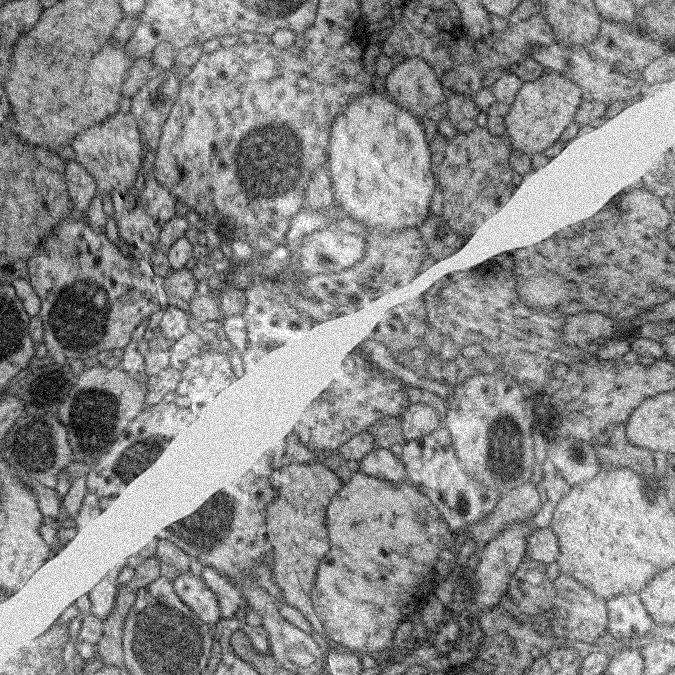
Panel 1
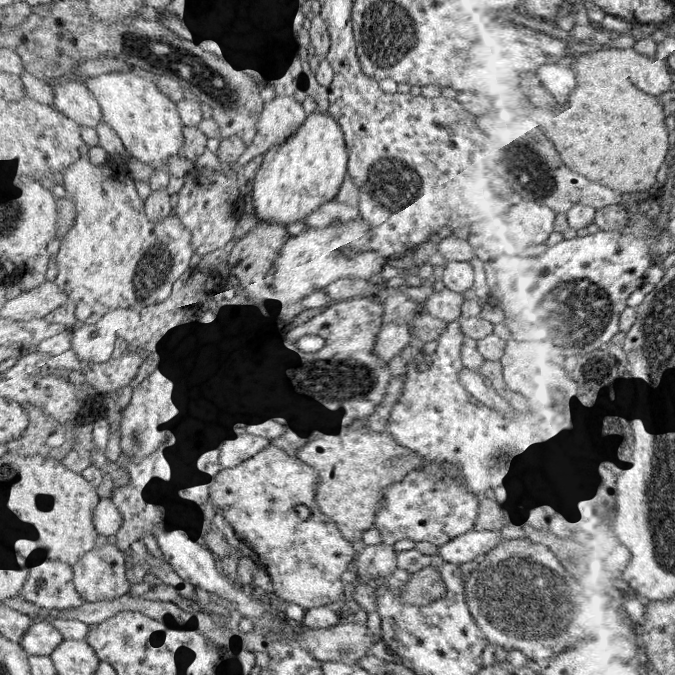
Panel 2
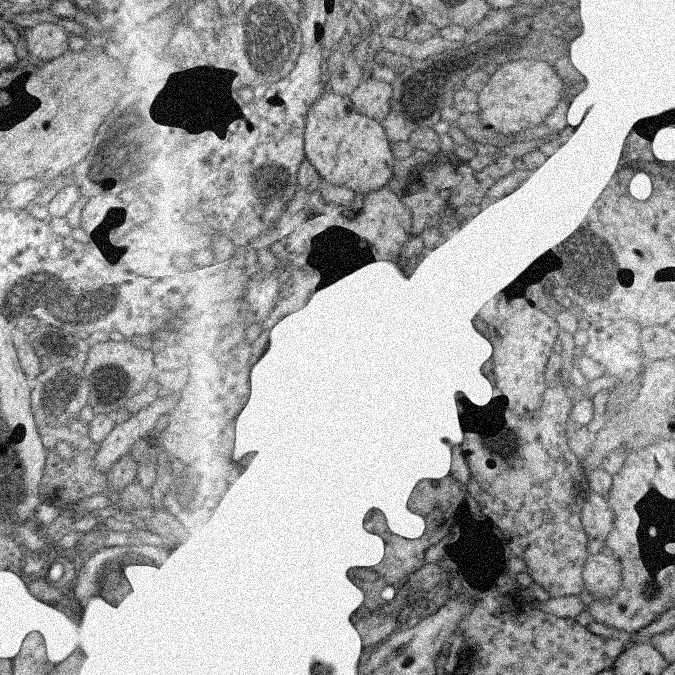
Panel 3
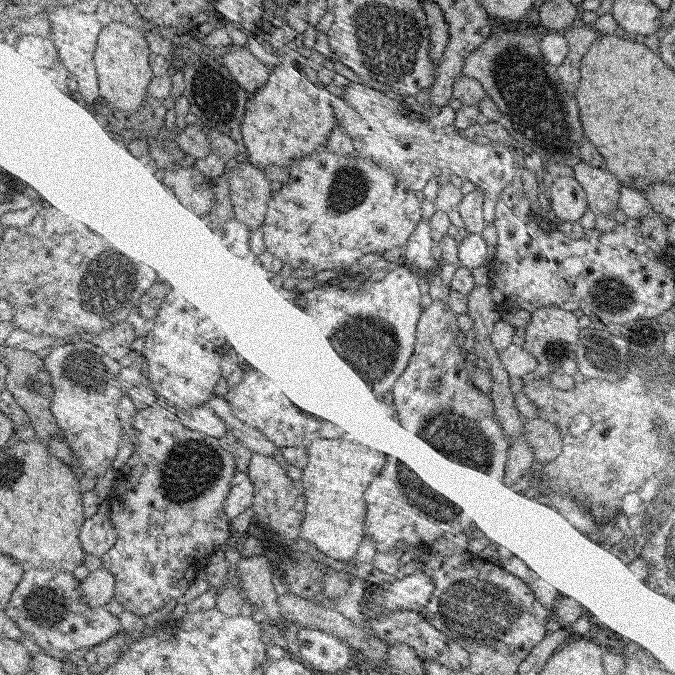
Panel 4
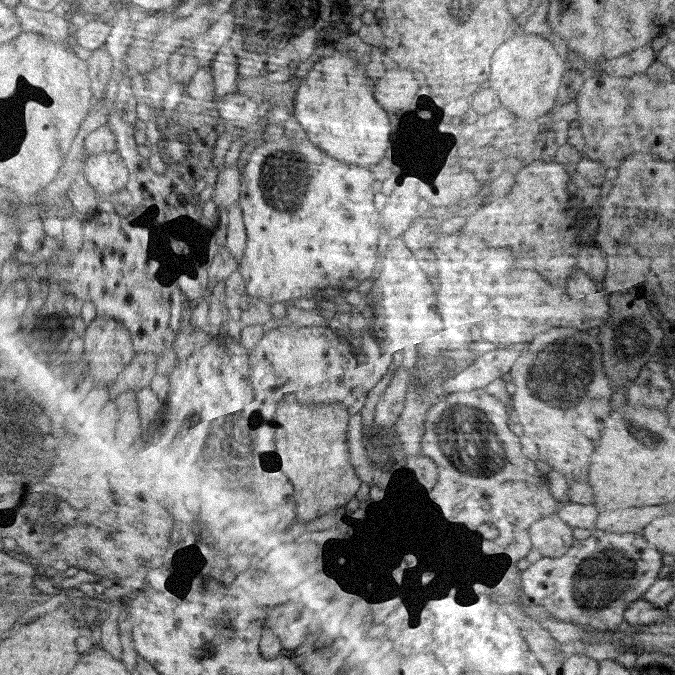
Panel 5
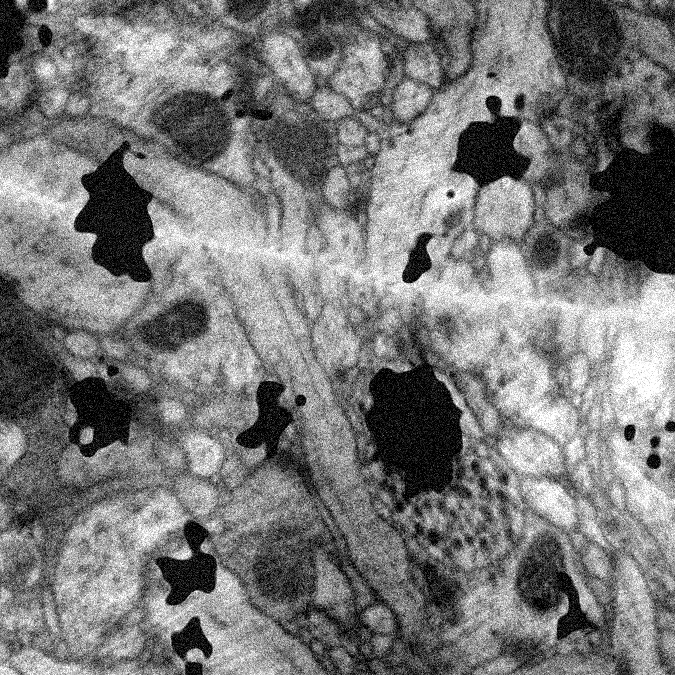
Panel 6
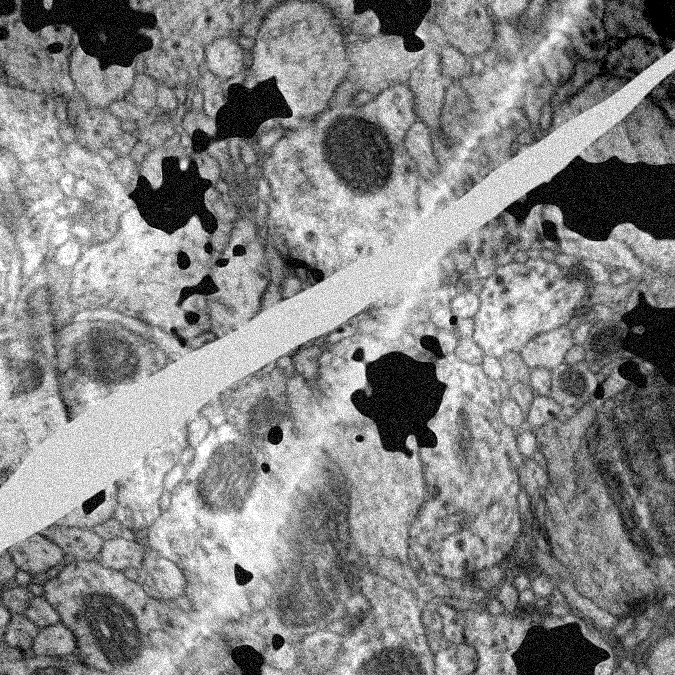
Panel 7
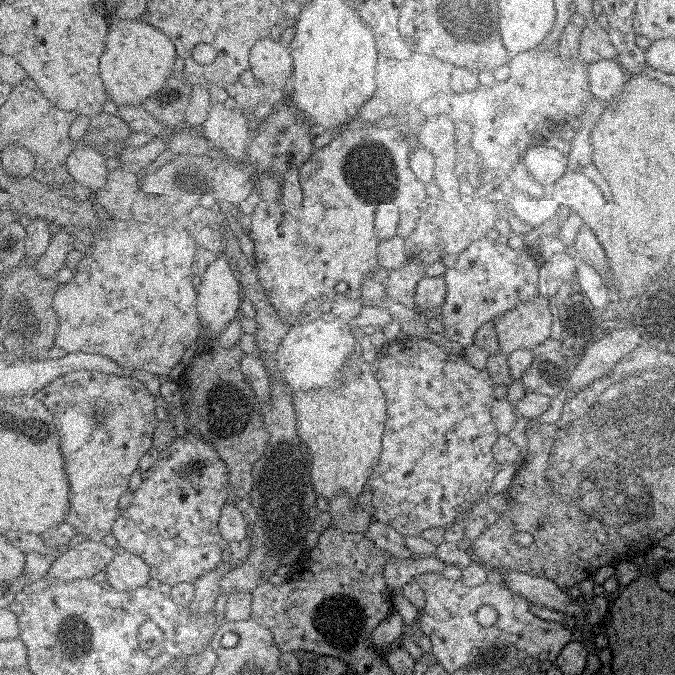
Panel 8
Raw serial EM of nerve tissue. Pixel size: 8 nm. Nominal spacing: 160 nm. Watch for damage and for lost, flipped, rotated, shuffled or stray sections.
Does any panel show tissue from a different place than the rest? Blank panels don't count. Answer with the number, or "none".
6

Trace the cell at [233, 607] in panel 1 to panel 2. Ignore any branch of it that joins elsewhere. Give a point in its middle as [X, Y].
[424, 511]

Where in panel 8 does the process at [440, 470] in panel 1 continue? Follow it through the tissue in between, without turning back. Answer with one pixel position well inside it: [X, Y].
[172, 523]

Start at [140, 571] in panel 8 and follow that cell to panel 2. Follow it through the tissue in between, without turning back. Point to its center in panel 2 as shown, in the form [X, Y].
[101, 574]

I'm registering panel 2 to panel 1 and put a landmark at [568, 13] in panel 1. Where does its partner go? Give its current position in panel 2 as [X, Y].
[115, 13]

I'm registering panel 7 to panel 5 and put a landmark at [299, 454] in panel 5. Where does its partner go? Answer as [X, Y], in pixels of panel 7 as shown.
[398, 488]

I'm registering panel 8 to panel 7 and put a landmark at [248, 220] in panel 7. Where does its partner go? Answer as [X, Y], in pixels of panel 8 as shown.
[225, 245]

